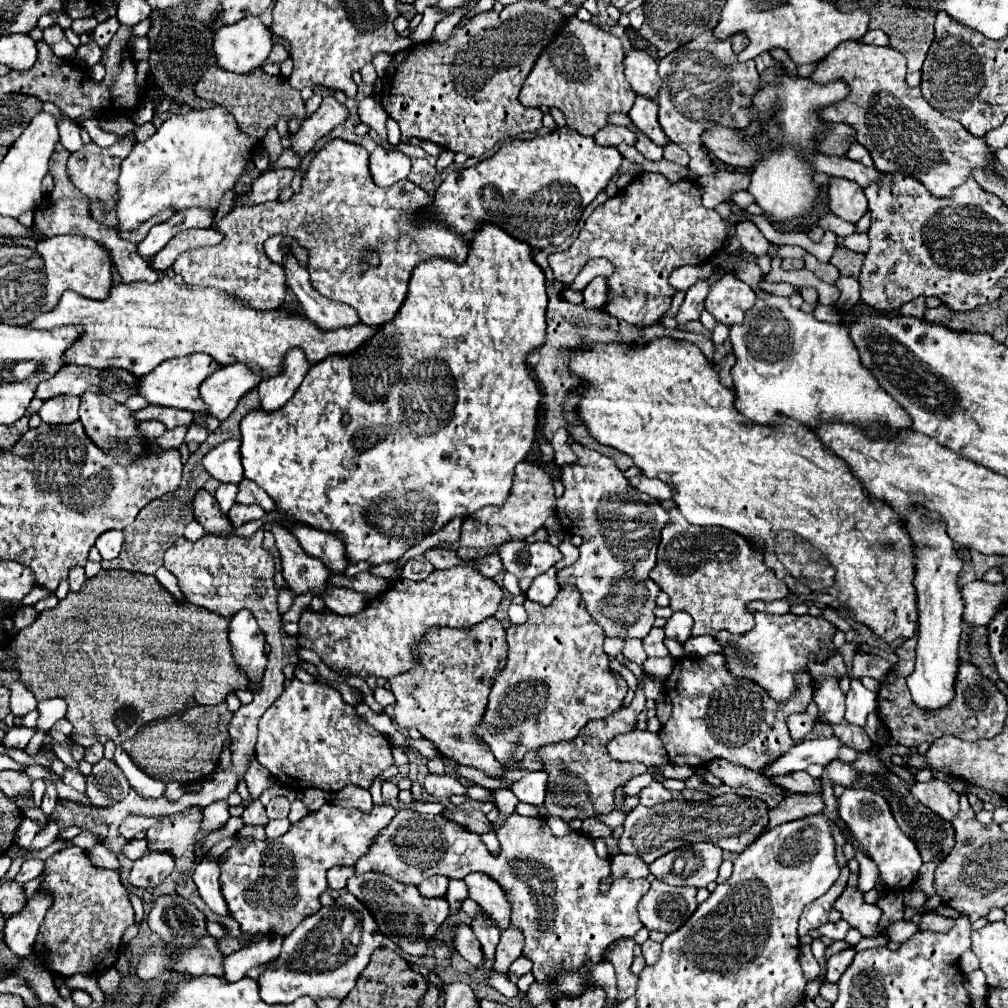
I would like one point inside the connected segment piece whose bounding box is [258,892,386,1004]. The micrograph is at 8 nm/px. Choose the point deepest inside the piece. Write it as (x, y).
(323, 957)

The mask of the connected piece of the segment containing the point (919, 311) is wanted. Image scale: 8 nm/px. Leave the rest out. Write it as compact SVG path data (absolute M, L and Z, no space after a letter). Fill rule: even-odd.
M918 298L918 300L912 300L912 302L904 304L904 306L900 308L900 314L904 314L904 316L914 316L914 318L922 320L922 316L924 316L924 310L926 310L926 306L924 306L924 300L926 300L926 298Z

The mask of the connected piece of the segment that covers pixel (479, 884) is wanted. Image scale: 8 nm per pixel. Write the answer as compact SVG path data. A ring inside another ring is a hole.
M468 874L464 882L468 884L470 898L476 900L484 910L488 910L486 914L490 914L498 922L500 930L504 930L510 924L510 904L500 884L486 874Z

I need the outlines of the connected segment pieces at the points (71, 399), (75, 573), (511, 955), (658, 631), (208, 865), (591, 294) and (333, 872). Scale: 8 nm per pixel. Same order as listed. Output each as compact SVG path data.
M54 396L40 408L40 418L44 424L72 424L78 420L78 396Z
M72 568L70 574L68 574L68 584L70 584L70 592L78 592L80 586L84 584L86 576L84 576L84 568Z
M508 928L500 936L500 944L496 948L494 970L498 974L506 974L510 964L522 954L522 932L516 928Z
M652 628L652 632L644 638L644 650L650 658L652 656L668 656L668 648L664 646L664 630L662 628Z
M206 852L202 856L202 860L198 862L198 866L194 868L192 872L192 878L194 878L194 884L198 886L198 894L202 896L202 900L220 916L228 916L228 910L226 910L226 902L220 894L220 884L218 884L218 878L220 878L220 868L218 868L218 860L220 856L214 856L212 852Z
M602 276L594 278L582 294L584 294L586 308L604 308L604 304L606 304L606 278L602 278Z
M334 866L328 870L328 884L332 890L344 890L350 876L354 876L352 866Z

